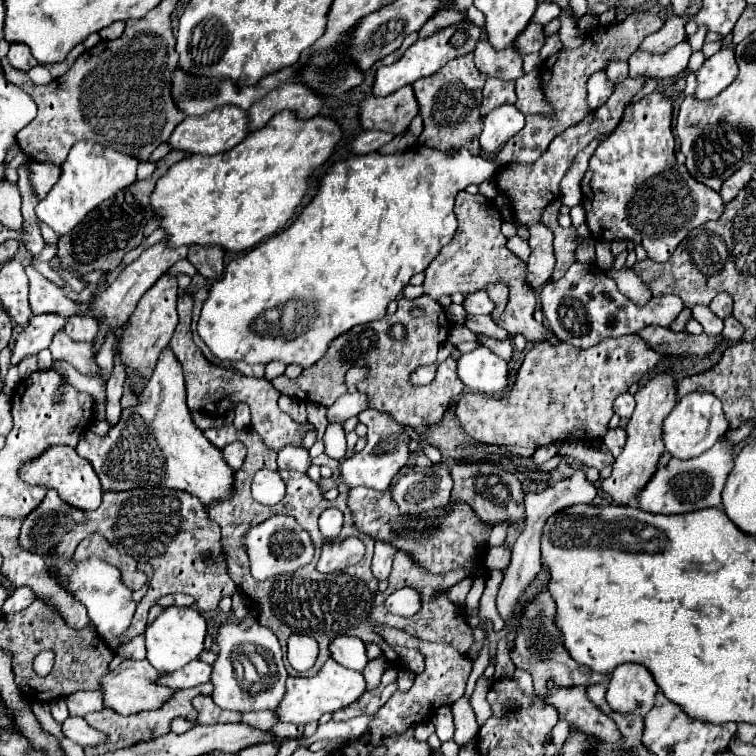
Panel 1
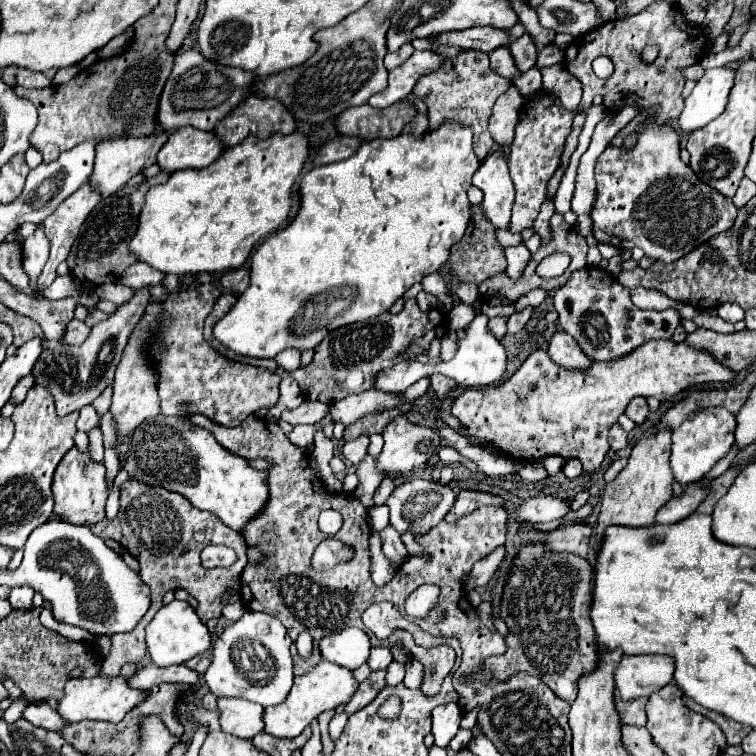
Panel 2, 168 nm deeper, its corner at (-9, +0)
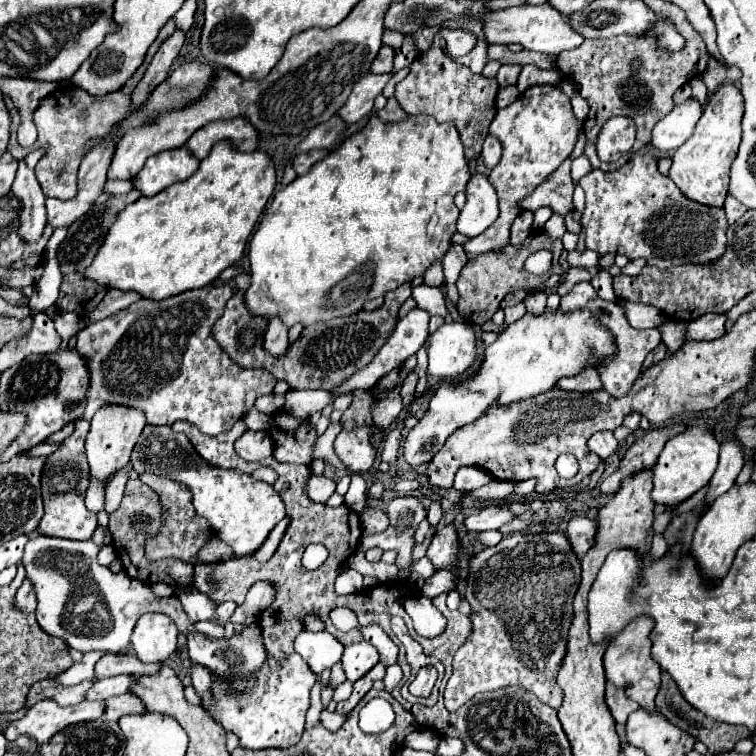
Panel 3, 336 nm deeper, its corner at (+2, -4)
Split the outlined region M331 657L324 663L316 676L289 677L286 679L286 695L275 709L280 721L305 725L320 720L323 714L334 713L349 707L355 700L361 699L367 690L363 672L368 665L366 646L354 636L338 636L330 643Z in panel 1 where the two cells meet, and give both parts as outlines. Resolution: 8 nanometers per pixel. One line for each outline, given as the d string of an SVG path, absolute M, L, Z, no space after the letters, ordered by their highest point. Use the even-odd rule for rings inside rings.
M354 636L336 637L330 643L330 653L332 659L338 664L356 672L363 672L368 665L365 643Z
M330 657L316 676L289 677L286 679L286 695L275 709L280 721L305 725L320 720L323 714L334 713L349 707L355 700L361 699L367 690L365 676L361 672L344 668Z

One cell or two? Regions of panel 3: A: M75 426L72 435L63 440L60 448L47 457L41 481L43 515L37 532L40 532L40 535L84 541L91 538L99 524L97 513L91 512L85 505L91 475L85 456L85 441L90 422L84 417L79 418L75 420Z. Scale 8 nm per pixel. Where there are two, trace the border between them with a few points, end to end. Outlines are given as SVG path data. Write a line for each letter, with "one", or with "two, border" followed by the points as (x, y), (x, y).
A: one

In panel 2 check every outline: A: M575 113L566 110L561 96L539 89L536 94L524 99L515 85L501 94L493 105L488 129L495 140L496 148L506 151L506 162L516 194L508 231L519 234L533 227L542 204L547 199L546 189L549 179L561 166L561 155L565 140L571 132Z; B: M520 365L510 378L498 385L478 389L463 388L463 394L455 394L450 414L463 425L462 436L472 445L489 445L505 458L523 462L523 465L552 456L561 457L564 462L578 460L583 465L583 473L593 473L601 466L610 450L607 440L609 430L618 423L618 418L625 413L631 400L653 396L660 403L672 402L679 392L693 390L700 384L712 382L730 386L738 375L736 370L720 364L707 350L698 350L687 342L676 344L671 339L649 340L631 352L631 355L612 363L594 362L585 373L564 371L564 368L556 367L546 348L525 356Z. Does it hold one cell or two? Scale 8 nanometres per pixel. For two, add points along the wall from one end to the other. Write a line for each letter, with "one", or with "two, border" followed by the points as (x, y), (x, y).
A: two, border (524, 99), (513, 128), (512, 142), (507, 150)
B: one

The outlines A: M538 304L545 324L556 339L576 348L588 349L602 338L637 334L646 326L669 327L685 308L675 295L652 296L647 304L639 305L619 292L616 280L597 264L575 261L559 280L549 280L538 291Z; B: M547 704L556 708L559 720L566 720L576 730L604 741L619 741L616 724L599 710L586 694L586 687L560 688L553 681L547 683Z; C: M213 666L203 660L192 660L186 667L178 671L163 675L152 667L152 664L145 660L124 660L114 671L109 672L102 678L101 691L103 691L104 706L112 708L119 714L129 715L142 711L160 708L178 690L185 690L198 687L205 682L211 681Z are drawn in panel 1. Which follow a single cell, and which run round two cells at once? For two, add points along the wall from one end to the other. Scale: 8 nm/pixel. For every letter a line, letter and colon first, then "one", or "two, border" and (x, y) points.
A: one
B: one
C: two, border (163, 675), (159, 681), (177, 690)

